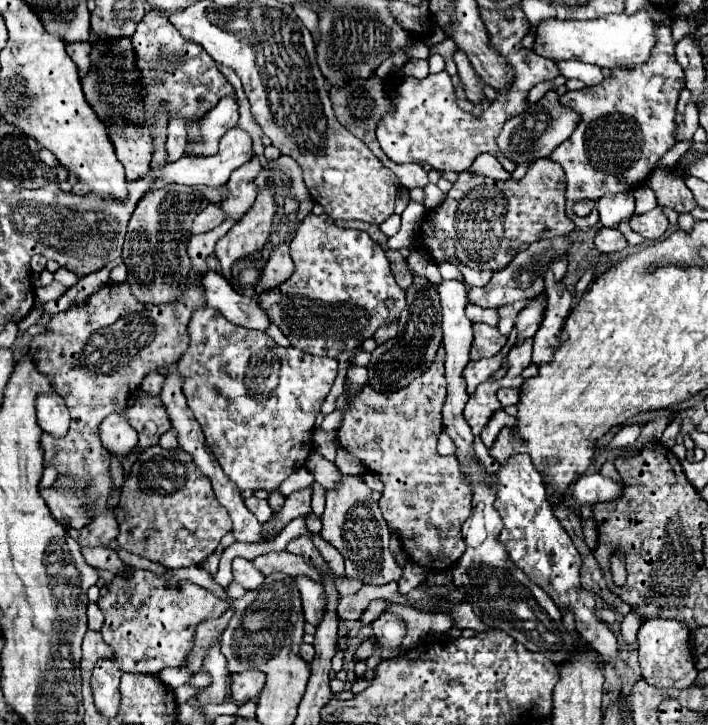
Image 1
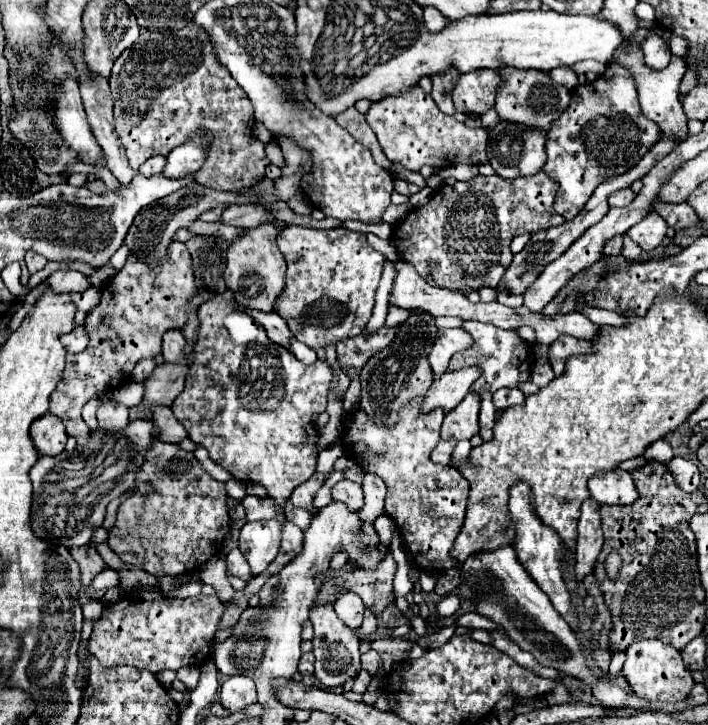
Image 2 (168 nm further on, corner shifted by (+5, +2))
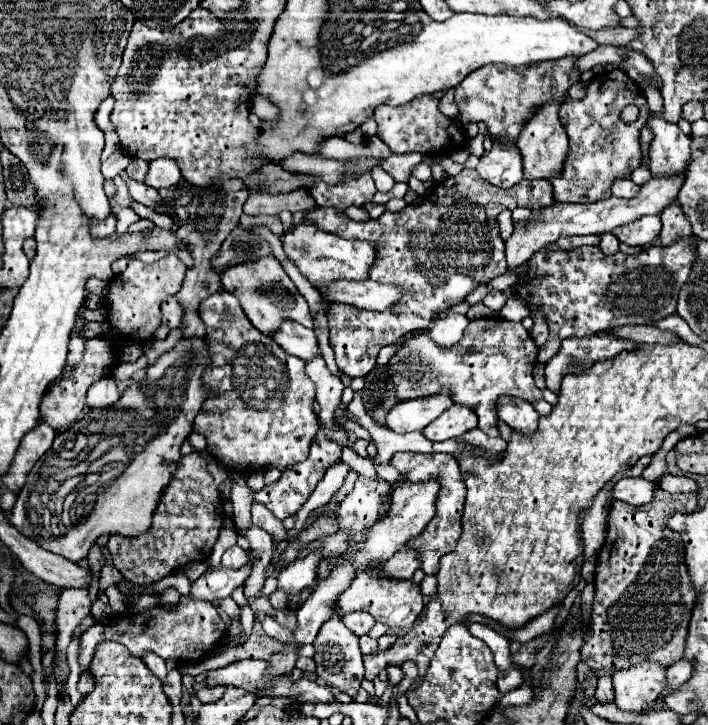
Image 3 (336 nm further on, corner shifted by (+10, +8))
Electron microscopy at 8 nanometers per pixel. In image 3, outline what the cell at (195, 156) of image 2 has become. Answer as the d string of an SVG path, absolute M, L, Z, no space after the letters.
M158 158L158 160L150 162L150 168L148 168L144 182L148 182L148 186L158 190L158 188L166 188L166 186L176 184L180 178L182 178L182 174L180 174L180 166L176 160Z

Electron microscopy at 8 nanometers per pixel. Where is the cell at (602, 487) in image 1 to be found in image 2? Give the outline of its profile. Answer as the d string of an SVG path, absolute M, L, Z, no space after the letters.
M613 470L603 476L593 476L589 480L591 498L599 504L633 504L639 498L635 482L629 472Z

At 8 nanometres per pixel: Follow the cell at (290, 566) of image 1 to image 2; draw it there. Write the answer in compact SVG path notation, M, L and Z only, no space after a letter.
M391 554L381 560L381 566L377 570L353 570L345 574L347 590L361 596L365 606L379 616L389 604L395 602L393 594L393 576L395 576L397 564Z

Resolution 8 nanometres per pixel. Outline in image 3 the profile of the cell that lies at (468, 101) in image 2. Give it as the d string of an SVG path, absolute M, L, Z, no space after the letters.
M574 56L564 60L548 60L548 64L532 64L524 68L512 68L504 64L488 64L470 72L456 86L458 116L456 122L466 126L468 122L484 122L488 132L498 138L498 142L516 142L520 124L544 102L564 102L568 98L568 88L580 80L576 72Z

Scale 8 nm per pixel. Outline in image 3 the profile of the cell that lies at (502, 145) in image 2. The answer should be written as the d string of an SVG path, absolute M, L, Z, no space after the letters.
M492 138L492 150L480 156L480 164L476 166L478 174L490 184L510 188L524 178L522 154L516 144L498 144Z

